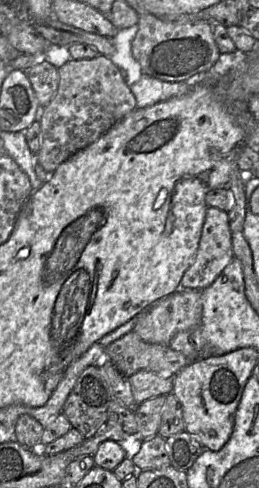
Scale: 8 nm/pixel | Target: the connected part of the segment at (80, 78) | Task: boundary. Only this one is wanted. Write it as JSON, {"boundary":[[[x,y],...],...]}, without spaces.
{"boundary":[[[99,55],[92,59],[71,59],[58,68],[58,74],[58,89],[49,104],[41,108],[38,116],[41,125],[41,148],[35,155],[37,162],[48,173],[53,173],[62,162],[96,141],[115,123],[137,108],[135,96],[120,69],[109,57]]]}

